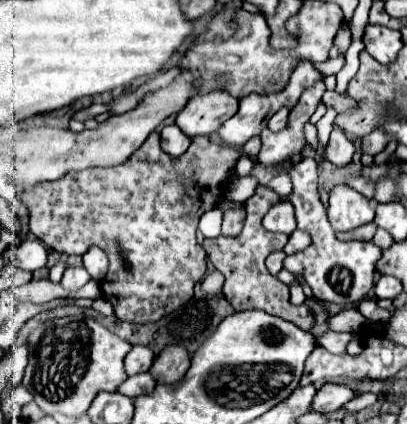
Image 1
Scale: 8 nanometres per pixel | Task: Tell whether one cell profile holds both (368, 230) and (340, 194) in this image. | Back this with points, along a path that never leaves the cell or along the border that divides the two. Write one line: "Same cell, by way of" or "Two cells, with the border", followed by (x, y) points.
Two cells, with the border (335, 232), (351, 231), (352, 229), (357, 229), (358, 227), (365, 225), (366, 223), (374, 222)

